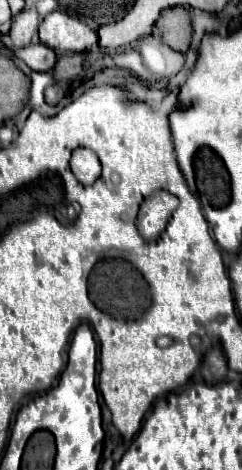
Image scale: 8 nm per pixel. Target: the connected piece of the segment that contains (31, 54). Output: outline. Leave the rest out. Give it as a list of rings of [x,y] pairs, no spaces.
[[[36,43],[36,45],[28,45],[26,49],[26,63],[30,69],[34,71],[50,71],[56,63],[56,53],[54,49]]]

